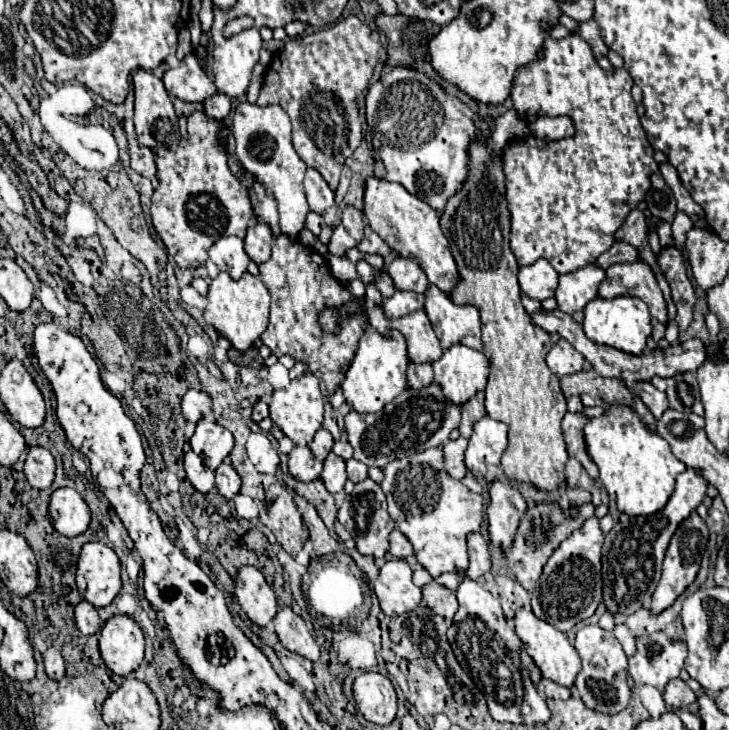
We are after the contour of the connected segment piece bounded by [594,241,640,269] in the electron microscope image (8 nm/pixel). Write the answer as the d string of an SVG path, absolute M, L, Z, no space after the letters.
M616 241L604 255L600 255L594 263L600 263L600 267L610 267L610 265L614 265L614 263L626 263L626 261L636 261L638 259L638 251L632 247L632 245L628 245L628 243L622 243L622 241Z

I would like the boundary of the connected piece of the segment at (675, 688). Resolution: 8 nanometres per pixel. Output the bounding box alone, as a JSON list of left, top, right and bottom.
[662,679,696,709]

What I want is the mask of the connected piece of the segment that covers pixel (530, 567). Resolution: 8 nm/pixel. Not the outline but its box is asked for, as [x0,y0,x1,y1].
[506,503,596,593]

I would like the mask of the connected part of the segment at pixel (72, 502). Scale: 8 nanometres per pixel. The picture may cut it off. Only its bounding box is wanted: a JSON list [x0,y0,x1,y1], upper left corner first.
[48,487,90,537]

